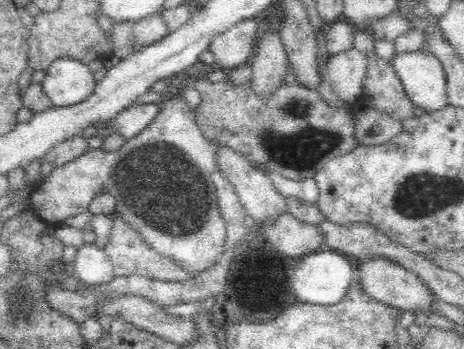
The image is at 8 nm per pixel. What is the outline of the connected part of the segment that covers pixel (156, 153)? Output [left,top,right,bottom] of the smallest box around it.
[29,86,226,277]

